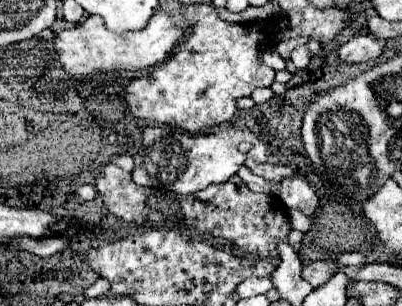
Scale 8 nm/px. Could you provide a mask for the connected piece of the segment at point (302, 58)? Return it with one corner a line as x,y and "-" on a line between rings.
305,44
297,46
297,48
291,52
291,60
293,60
293,64
295,64
297,68
305,68
305,66
309,64
309,50
307,50
307,46
305,46

